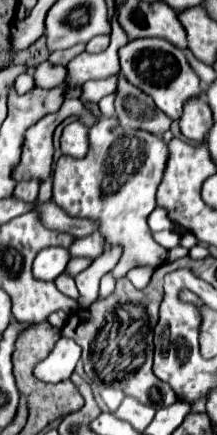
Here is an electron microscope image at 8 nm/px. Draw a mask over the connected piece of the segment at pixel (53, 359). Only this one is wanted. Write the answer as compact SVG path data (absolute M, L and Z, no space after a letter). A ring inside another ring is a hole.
M80 349L70 351L54 351L48 355L46 361L38 363L34 375L44 383L58 383L71 377L71 374L80 359Z

